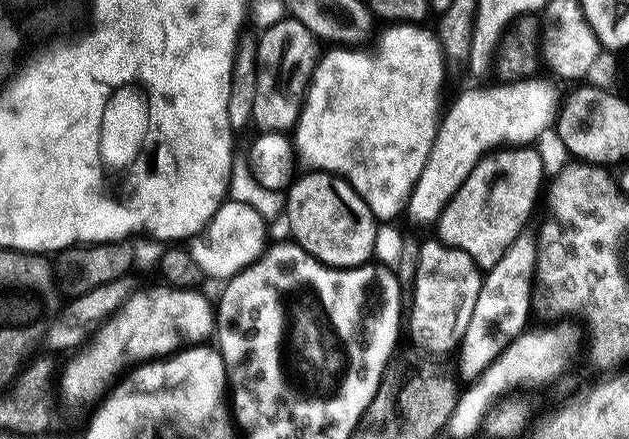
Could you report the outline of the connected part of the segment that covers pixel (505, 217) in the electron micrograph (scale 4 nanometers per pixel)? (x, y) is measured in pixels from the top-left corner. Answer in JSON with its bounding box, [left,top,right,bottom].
[437,146,545,270]

